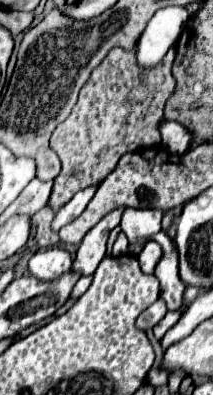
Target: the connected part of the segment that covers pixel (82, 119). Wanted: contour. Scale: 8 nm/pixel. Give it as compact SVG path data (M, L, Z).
M113 48L93 70L89 82L81 88L73 112L55 128L51 136L51 150L63 162L63 170L55 178L53 192L47 202L49 208L57 210L79 190L101 184L107 174L113 172L123 154L161 144L157 126L163 118L163 106L175 90L175 78L171 74L173 58L175 48L169 50L161 66L141 70L135 62L135 50L125 52L121 48Z

